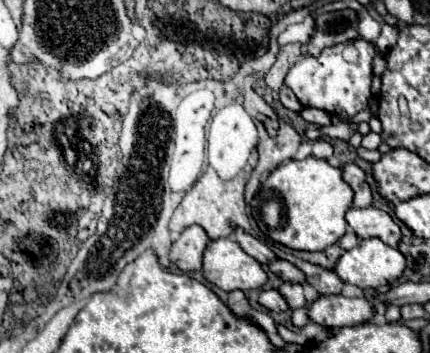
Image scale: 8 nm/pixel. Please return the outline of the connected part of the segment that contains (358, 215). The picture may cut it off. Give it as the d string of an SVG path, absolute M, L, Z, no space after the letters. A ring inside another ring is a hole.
M366 207L366 209L350 209L346 213L346 221L350 229L362 237L380 237L384 243L398 247L400 243L400 227L394 223L394 219L376 207Z

